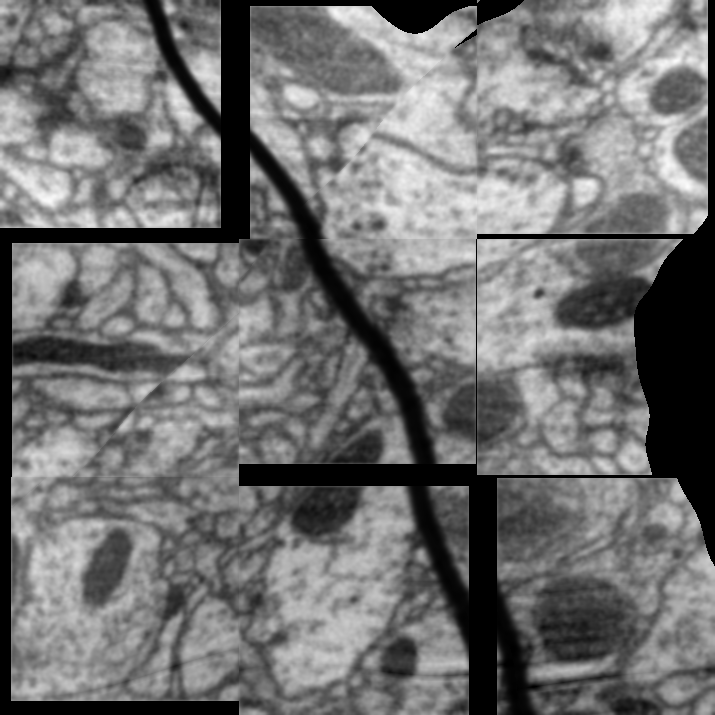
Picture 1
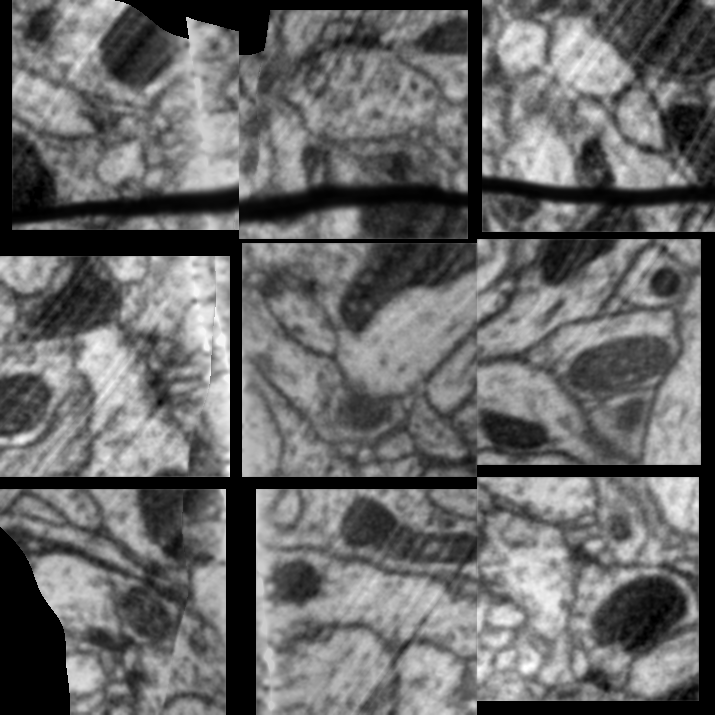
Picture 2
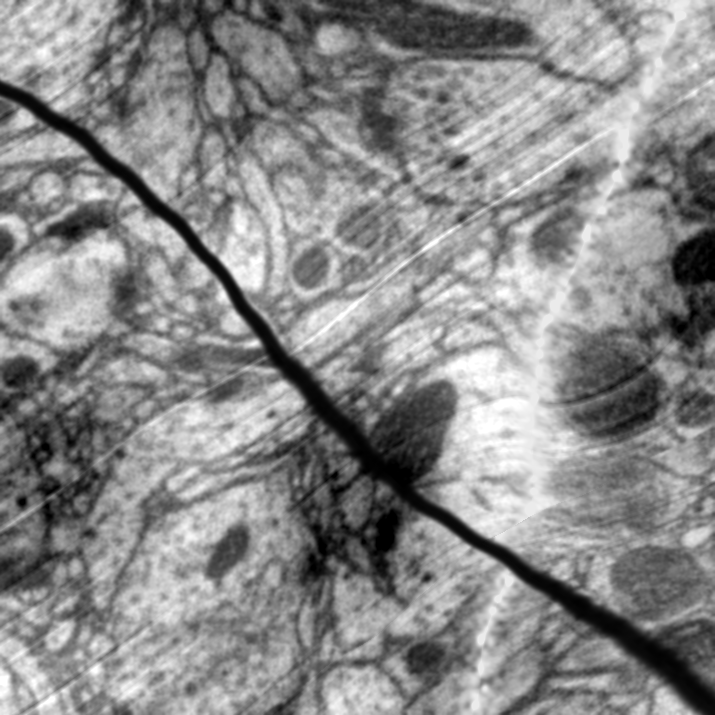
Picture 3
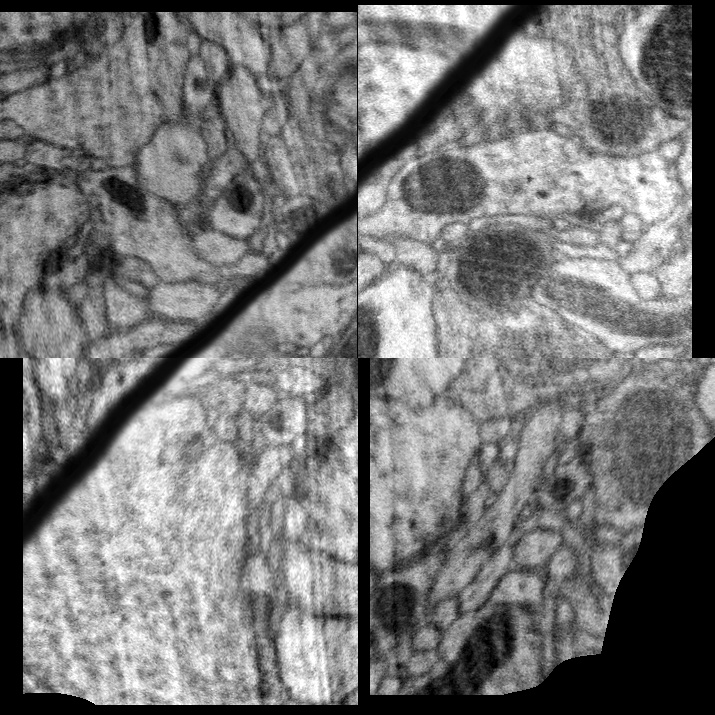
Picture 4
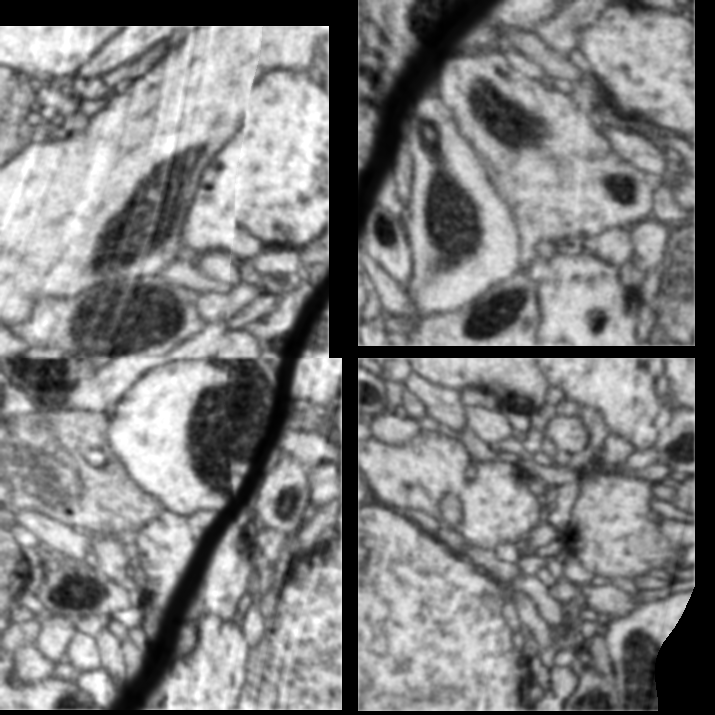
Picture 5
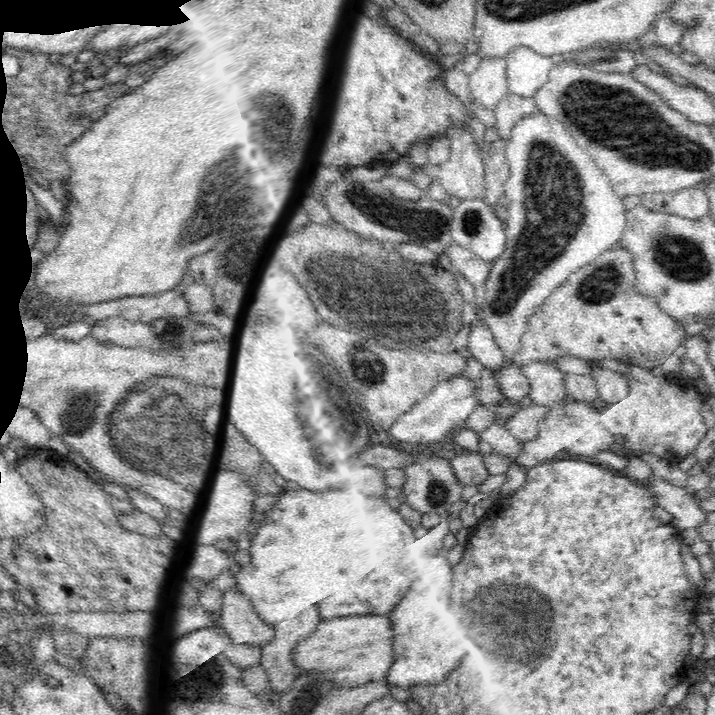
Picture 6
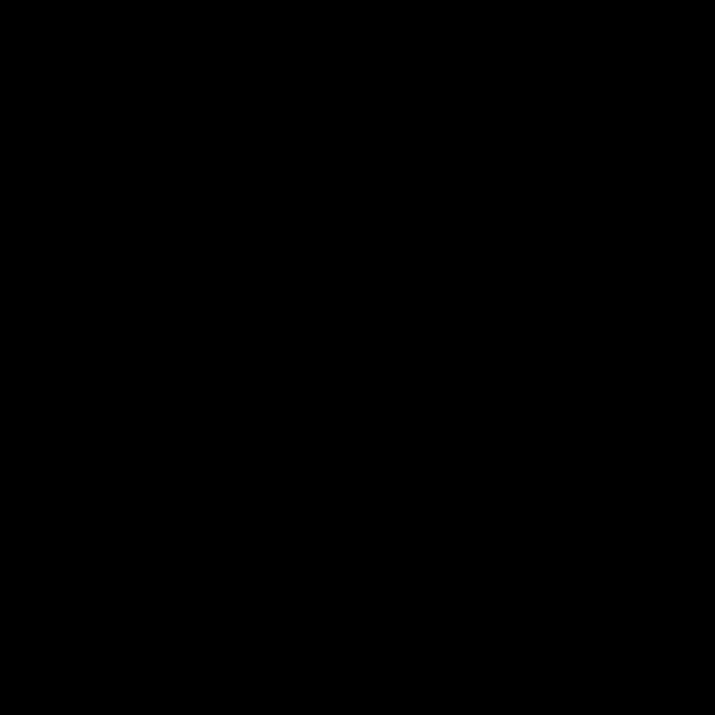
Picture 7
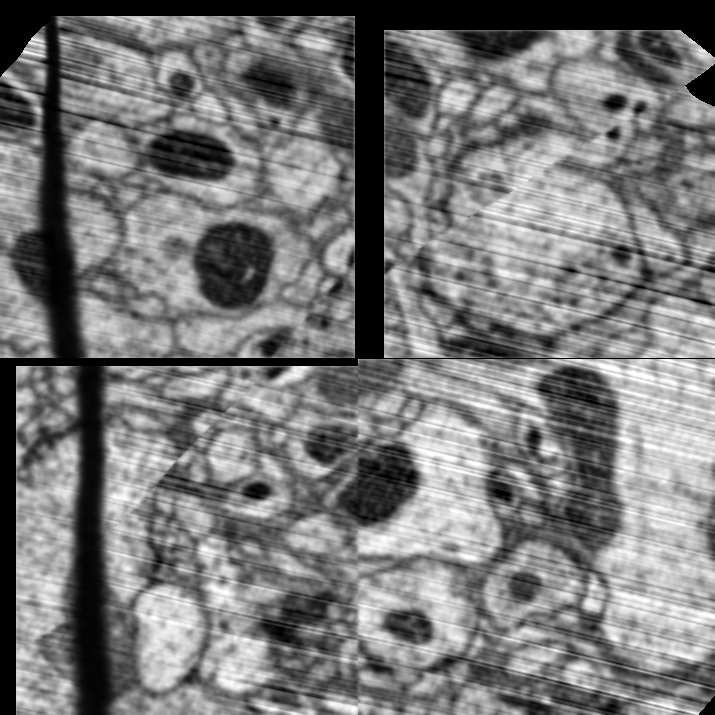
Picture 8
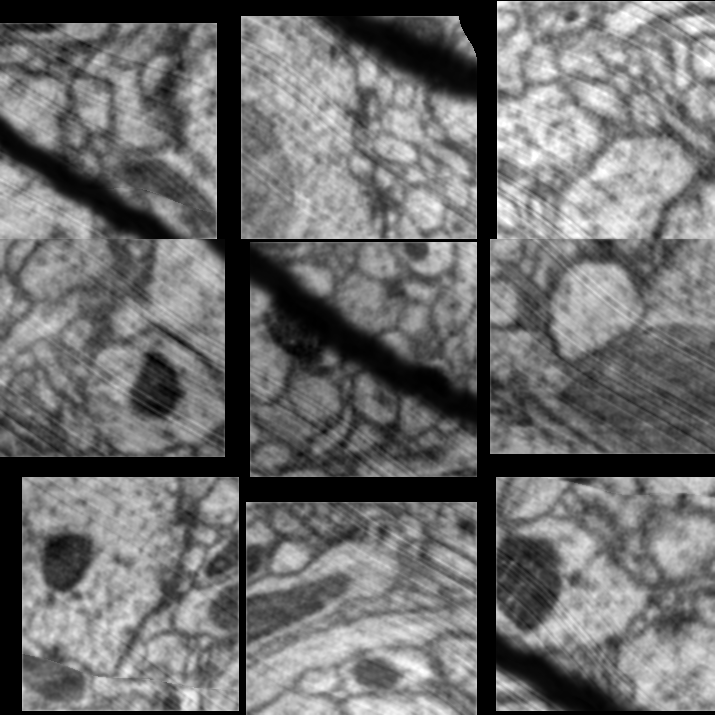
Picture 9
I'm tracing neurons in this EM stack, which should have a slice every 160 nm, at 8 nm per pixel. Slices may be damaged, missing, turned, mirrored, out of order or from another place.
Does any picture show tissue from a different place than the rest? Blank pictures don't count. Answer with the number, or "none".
2

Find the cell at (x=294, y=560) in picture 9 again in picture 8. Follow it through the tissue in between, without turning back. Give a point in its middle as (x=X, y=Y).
(x=309, y=41)

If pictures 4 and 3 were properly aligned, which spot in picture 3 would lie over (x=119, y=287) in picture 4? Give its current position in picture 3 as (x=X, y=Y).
(x=181, y=333)

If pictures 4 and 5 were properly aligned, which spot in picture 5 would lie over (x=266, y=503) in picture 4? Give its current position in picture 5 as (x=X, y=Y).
(x=271, y=606)

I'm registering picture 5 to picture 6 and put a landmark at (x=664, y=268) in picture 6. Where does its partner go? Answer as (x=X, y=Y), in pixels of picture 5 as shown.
(x=557, y=311)

